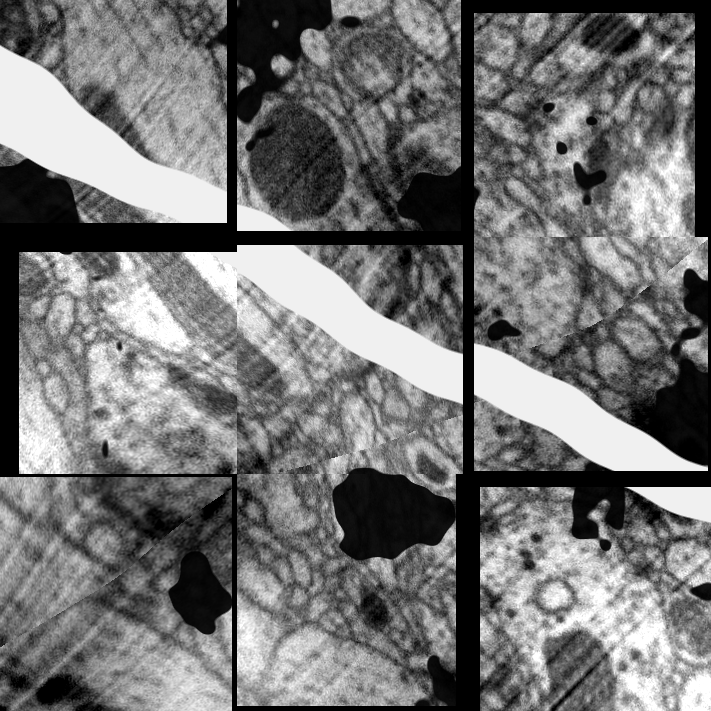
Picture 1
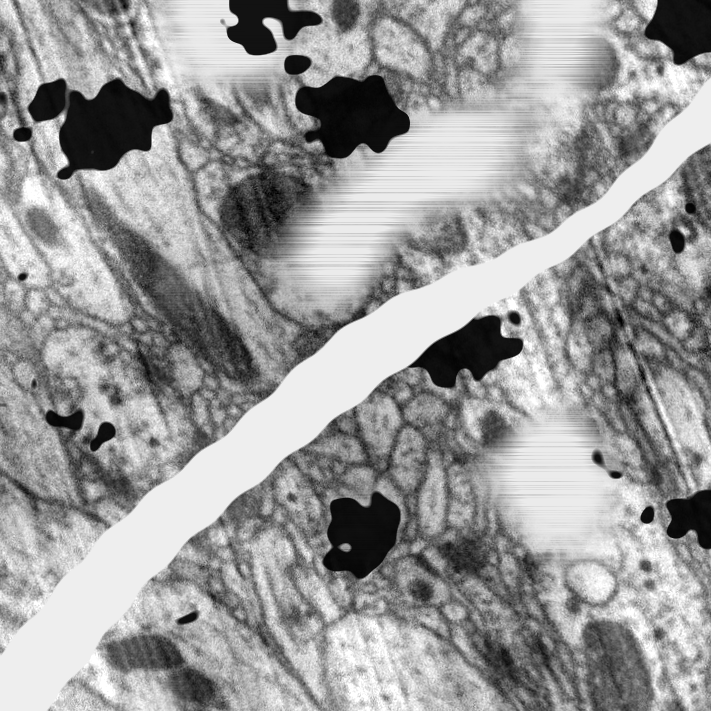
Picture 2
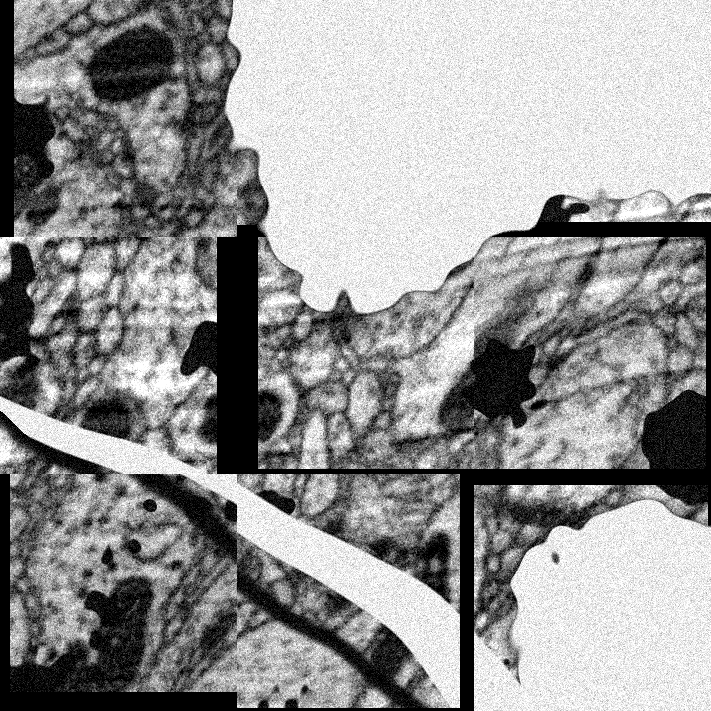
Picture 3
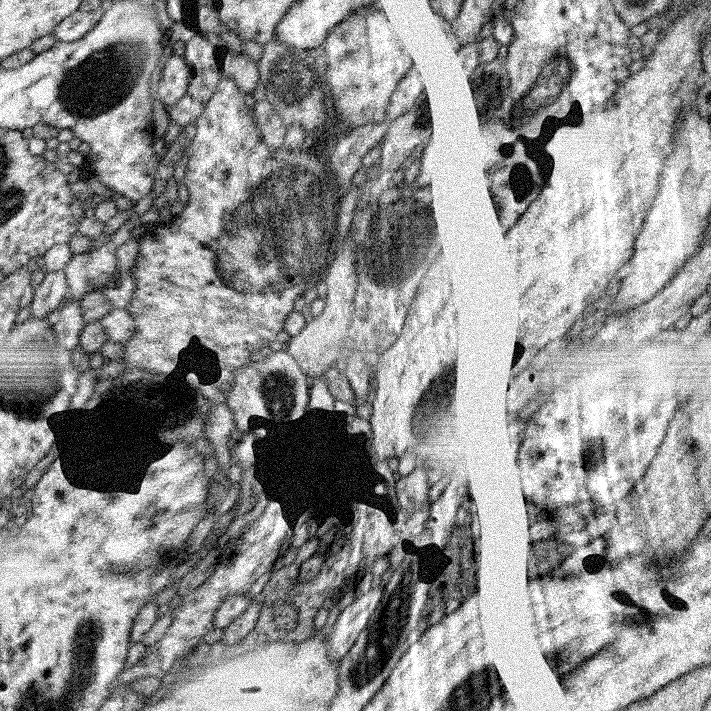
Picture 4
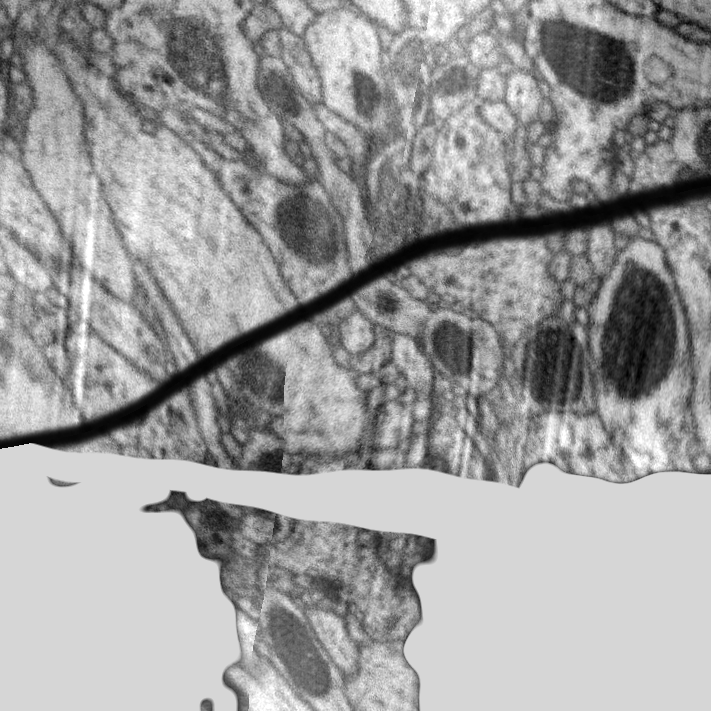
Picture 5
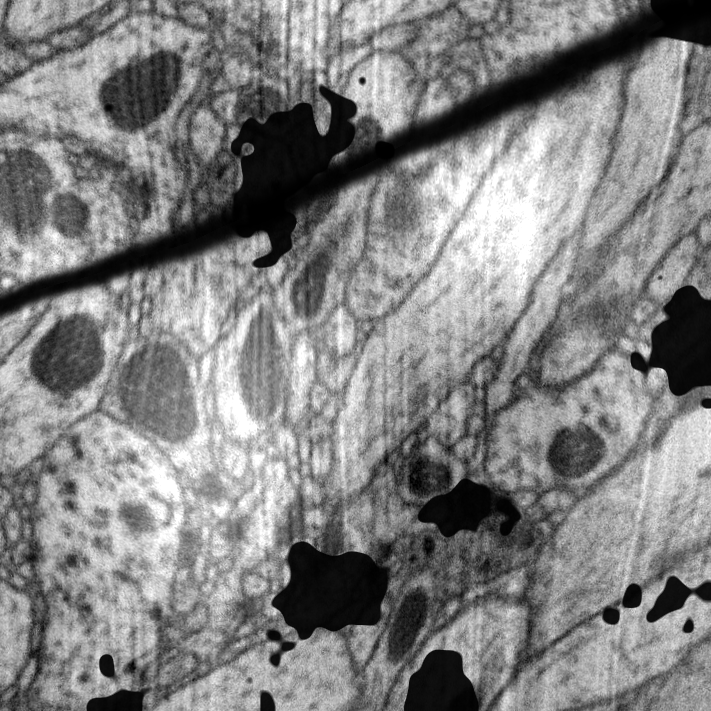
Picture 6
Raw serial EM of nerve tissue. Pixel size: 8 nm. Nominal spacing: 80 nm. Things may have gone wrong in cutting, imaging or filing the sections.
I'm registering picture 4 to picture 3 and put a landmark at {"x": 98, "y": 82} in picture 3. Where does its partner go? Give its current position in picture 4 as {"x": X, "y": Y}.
{"x": 64, "y": 102}

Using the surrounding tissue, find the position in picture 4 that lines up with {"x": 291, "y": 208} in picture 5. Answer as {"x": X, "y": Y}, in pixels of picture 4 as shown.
{"x": 412, "y": 224}

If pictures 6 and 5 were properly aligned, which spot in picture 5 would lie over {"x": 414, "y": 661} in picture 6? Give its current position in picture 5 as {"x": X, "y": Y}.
{"x": 295, "y": 693}

